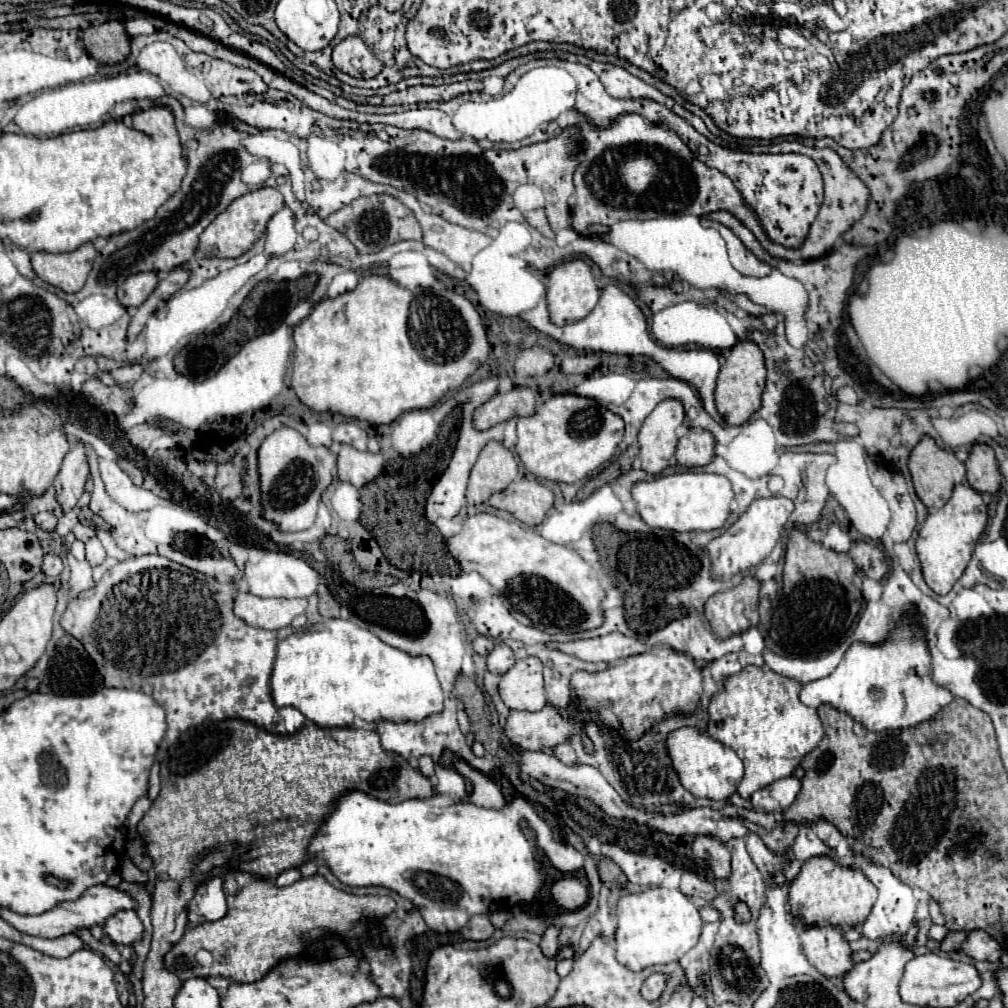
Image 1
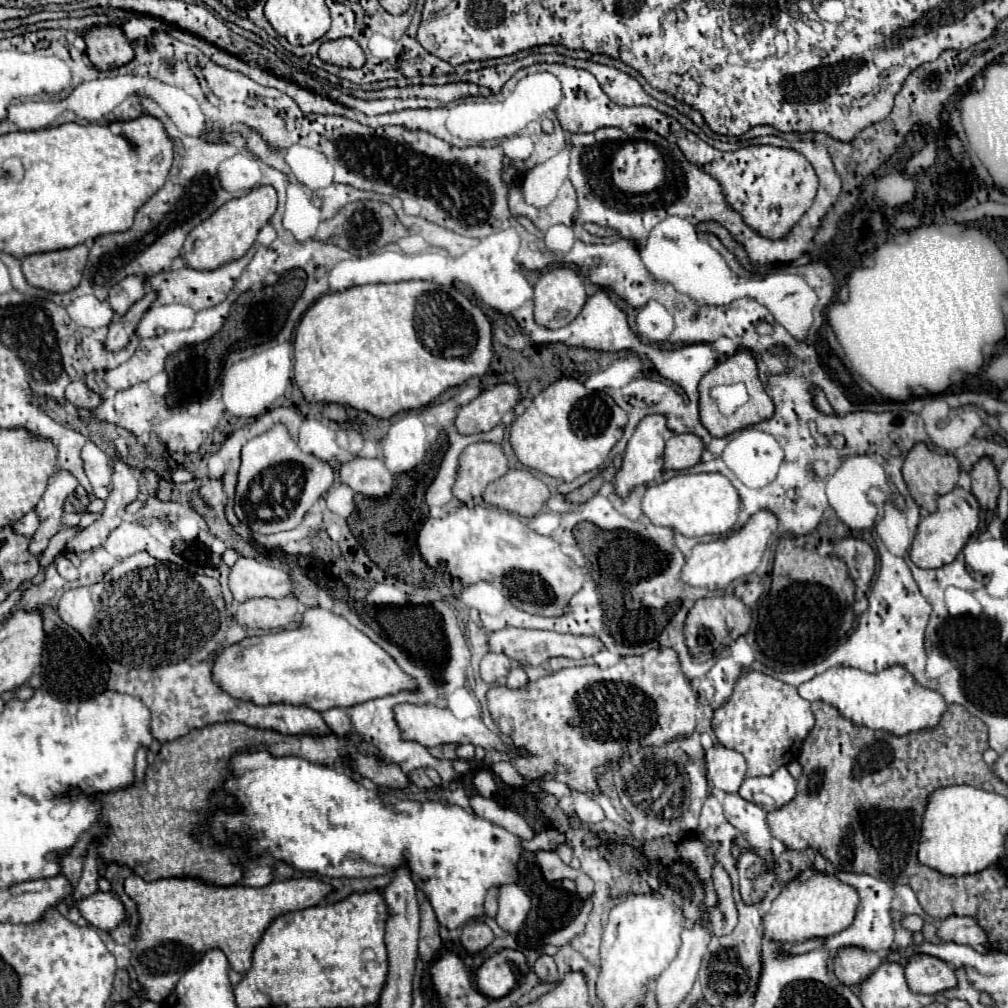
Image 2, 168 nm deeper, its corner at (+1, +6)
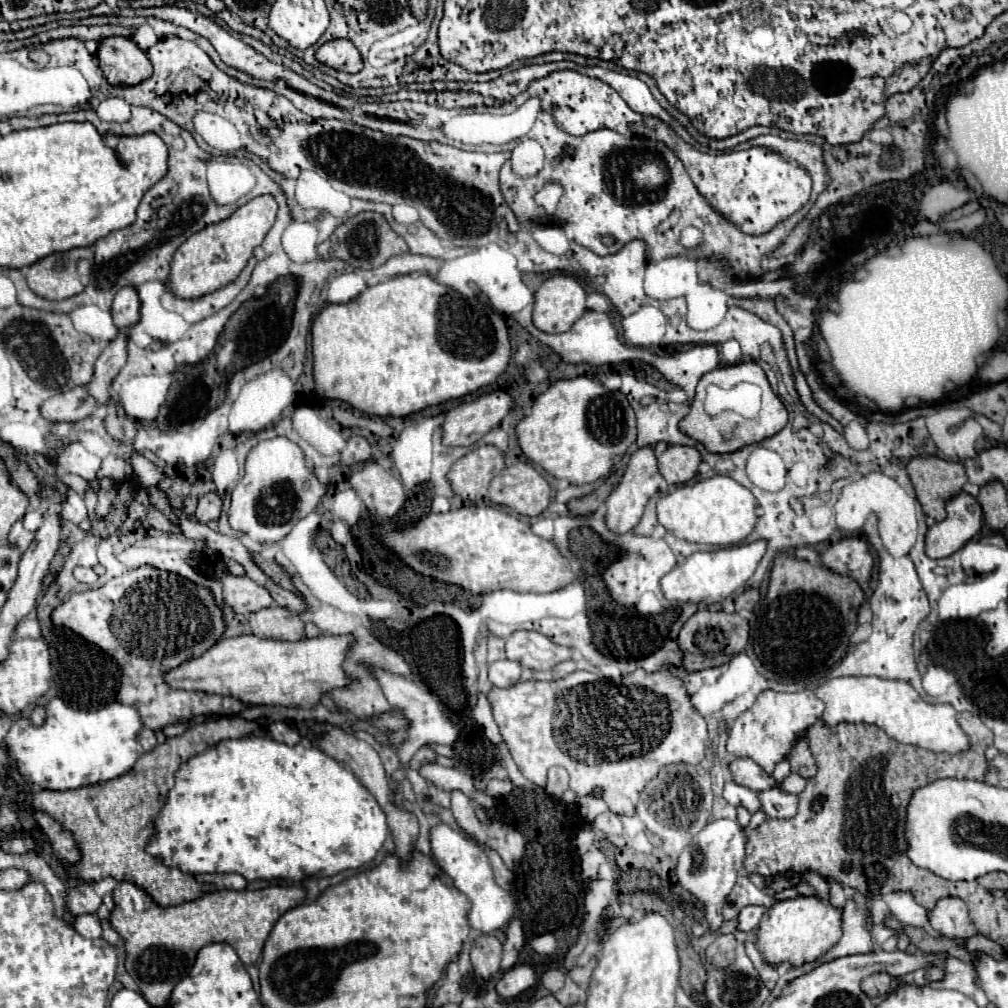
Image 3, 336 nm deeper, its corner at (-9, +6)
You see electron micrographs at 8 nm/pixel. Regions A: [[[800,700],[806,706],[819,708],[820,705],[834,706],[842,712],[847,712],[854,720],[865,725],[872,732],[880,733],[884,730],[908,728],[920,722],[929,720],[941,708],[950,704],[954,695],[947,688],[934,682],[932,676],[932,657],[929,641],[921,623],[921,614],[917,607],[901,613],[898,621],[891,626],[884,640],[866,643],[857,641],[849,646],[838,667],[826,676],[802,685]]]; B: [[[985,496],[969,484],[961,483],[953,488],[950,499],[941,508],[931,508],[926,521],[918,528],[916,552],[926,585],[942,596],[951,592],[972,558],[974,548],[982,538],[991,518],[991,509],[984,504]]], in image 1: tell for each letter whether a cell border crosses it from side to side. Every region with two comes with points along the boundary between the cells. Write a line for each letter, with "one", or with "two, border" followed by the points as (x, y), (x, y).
A: one
B: one

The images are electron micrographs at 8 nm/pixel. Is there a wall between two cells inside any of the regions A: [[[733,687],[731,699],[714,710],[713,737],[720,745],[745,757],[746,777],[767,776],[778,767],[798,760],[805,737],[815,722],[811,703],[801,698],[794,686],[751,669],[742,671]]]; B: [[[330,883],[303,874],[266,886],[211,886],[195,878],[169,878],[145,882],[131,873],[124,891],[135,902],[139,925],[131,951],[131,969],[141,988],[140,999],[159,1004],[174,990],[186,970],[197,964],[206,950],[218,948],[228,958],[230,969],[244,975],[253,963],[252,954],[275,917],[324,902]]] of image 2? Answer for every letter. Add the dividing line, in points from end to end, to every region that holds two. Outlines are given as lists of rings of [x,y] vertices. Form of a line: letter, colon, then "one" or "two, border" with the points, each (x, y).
A: one
B: one

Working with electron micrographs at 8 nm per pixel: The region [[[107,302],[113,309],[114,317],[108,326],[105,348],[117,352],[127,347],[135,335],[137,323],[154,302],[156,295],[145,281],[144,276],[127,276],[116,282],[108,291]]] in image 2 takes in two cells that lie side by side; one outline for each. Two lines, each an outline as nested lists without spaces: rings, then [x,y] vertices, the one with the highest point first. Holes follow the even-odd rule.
[[[127,276],[123,280],[116,282],[114,286],[111,286],[106,301],[113,309],[114,315],[121,317],[135,302],[145,296],[147,288],[148,284],[144,276]]]
[[[147,288],[145,296],[138,300],[127,310],[125,315],[119,317],[114,315],[108,326],[108,333],[105,337],[105,348],[109,352],[117,352],[127,347],[129,341],[135,335],[137,323],[154,302],[156,295],[150,288]]]

